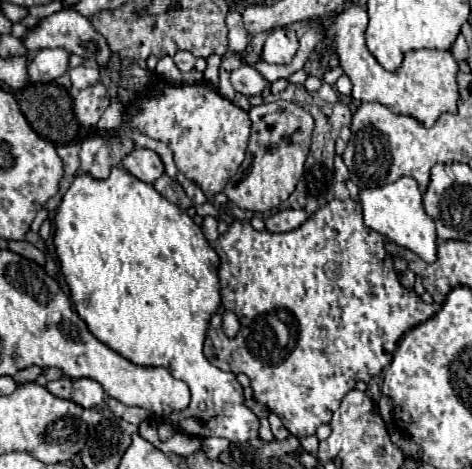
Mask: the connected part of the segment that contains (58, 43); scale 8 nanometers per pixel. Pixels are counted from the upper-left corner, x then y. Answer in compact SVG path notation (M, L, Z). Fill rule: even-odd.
M61 10L57 14L51 14L47 18L43 18L39 22L37 28L31 28L29 34L23 38L25 46L29 52L37 52L41 48L63 48L67 50L69 54L77 54L85 60L95 60L99 66L111 66L111 56L113 52L109 50L105 38L93 28L91 20L75 10Z

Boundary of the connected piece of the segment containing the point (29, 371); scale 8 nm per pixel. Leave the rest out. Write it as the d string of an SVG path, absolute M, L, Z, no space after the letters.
M29 366L29 368L25 368L25 370L19 370L19 372L13 376L13 380L15 380L17 384L27 384L27 382L33 382L41 372L43 372L43 370L37 368L37 366Z

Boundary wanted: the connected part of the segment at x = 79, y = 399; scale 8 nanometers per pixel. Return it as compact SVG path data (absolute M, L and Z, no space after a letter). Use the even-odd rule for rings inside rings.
M79 378L73 380L73 396L71 400L83 408L95 408L101 406L105 400L105 392L99 382L89 380L89 378Z

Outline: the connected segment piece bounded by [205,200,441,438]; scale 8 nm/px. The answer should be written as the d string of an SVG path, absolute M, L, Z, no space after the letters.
M331 200L303 226L285 234L257 232L249 222L235 220L215 242L215 252L221 258L223 306L237 314L241 328L235 338L209 336L205 356L221 370L247 374L255 400L277 414L297 438L313 436L321 424L327 424L355 382L369 382L381 374L401 336L441 308L439 304L425 304L413 290L401 286L393 258L387 256L383 244L385 238L365 226L361 206L353 200Z

